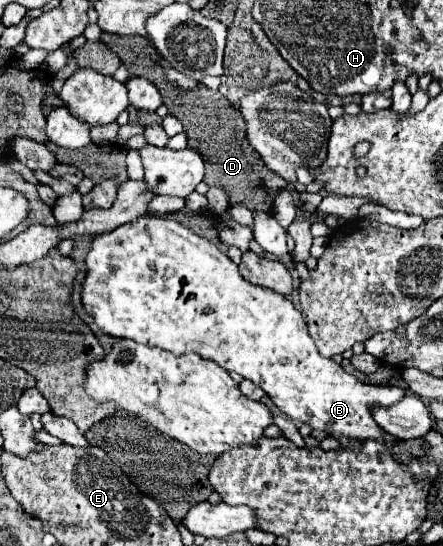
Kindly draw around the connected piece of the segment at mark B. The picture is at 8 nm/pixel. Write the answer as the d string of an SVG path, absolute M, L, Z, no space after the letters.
M141 215L137 217L135 221L129 221L125 225L121 225L119 229L113 229L109 233L99 233L93 241L91 241L91 249L85 257L85 281L83 281L83 291L81 291L81 303L85 307L85 311L93 317L93 321L97 323L97 327L107 333L107 335L113 335L113 337L127 337L127 339L133 339L137 343L143 343L147 347L161 347L161 349L167 349L167 351L173 351L173 353L183 353L183 351L193 351L193 353L199 353L201 357L205 359L213 359L215 363L219 363L219 367L223 367L225 371L235 371L239 373L241 377L245 379L251 379L257 387L261 387L271 399L273 403L287 415L291 417L295 423L305 423L313 429L321 429L325 431L327 435L345 435L349 439L359 439L359 441L367 441L367 439L377 439L377 441L383 441L387 445L387 449L399 459L403 461L403 465L415 475L415 479L419 481L423 477L423 469L421 469L421 461L415 459L411 453L397 453L397 447L399 443L403 443L401 439L397 437L391 437L387 431L383 431L375 419L373 419L373 407L375 405L381 405L381 407L391 407L395 405L397 401L401 401L407 393L403 387L395 387L395 385L369 385L369 383L363 383L359 381L355 375L347 373L341 365L333 363L333 359L327 359L323 355L319 355L313 339L309 337L307 333L307 323L303 319L303 315L293 307L293 303L287 299L287 297L281 297L277 291L273 289L265 289L261 285L253 285L251 281L247 281L237 265L215 245L211 243L209 239L193 233L191 229L185 229L179 221L175 219L167 219L167 217L155 217L155 215Z

